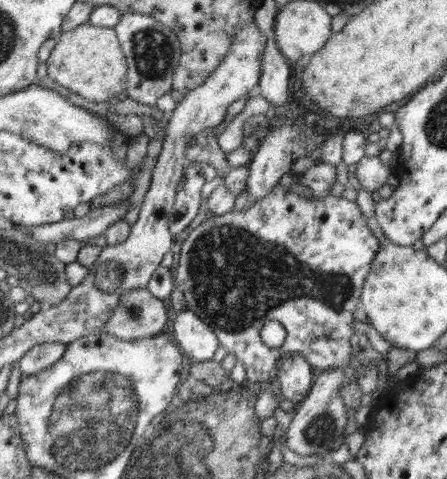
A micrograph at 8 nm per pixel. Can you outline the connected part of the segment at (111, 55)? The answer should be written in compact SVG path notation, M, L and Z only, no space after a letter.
M86 22L72 31L61 33L45 63L47 74L55 83L95 103L107 103L111 97L128 88L124 54L111 28L97 27Z

